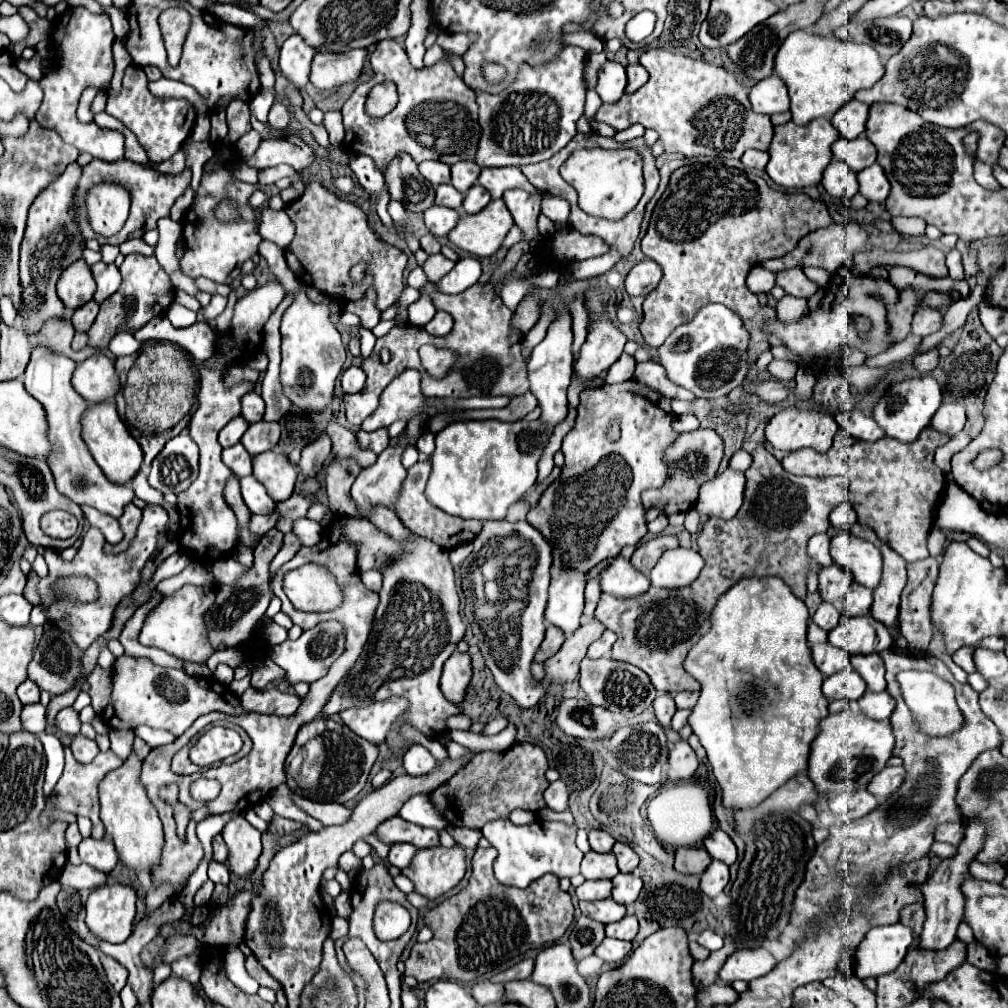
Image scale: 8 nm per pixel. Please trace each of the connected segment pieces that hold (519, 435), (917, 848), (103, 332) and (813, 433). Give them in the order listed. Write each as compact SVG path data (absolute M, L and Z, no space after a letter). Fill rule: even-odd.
M466 420L452 422L436 434L436 450L430 456L432 472L426 486L426 498L436 508L446 514L460 518L478 518L478 520L502 520L506 510L518 502L524 492L536 482L536 464L546 446L544 428L534 422L502 422L502 420Z
M888 648L886 652L880 652L880 656L886 668L886 682L888 682L886 690L896 700L896 708L890 716L890 724L896 738L894 756L900 756L904 760L906 778L902 786L892 796L888 796L888 800L884 800L878 808L874 808L874 812L868 812L866 816L862 816L862 820L856 820L848 826L842 824L842 826L830 828L830 836L822 844L818 844L808 864L806 878L800 884L794 900L792 922L800 928L800 938L810 934L810 924L814 922L814 918L826 918L832 914L830 906L834 898L842 898L846 894L844 888L840 888L840 880L838 880L840 854L844 854L844 858L854 858L854 864L858 864L860 868L860 876L862 876L860 882L864 884L868 876L864 872L870 872L872 876L880 876L890 866L918 860L920 856L928 854L934 842L936 826L946 822L962 822L962 812L956 804L958 780L964 776L964 772L970 768L970 764L976 760L978 754L986 750L998 750L1002 744L1002 736L998 734L994 722L988 716L984 716L984 712L978 706L978 692L970 684L960 684L942 660L930 654L910 654L910 652L900 654L900 652L894 652L892 648ZM904 668L930 670L942 676L944 680L948 680L956 688L956 700L966 718L964 728L942 738L916 732L914 720L910 716L910 710L904 704L902 692L896 682L896 674Z
M130 254L130 256L126 256L124 264L120 266L120 274L122 274L122 286L112 298L108 298L106 302L100 304L100 312L96 316L96 322L88 330L88 346L106 348L110 344L112 336L122 330L120 326L128 326L124 330L136 332L138 328L142 328L152 318L166 312L168 306L172 304L172 298L174 298L172 290L174 288L172 288L172 282L170 282L168 274L158 264L156 256ZM162 294L164 294L164 308L162 308Z
M788 408L778 412L768 422L766 440L772 444L772 448L782 452L794 452L800 448L826 452L832 446L836 430L838 422L830 414Z

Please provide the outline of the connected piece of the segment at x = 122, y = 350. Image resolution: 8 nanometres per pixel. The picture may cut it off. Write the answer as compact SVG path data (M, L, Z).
M114 336L112 344L108 346L116 356L126 356L126 354L134 354L140 350L142 344L126 344L126 340L120 340L120 336Z

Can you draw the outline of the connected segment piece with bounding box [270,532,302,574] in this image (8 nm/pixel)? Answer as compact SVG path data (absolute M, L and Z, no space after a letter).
M292 532L284 536L284 542L286 542L286 546L276 554L276 558L274 558L272 564L270 564L270 566L272 566L272 574L278 570L278 566L282 566L284 562L288 562L288 560L300 550L300 546L302 546L300 540L298 540L298 536L292 534Z

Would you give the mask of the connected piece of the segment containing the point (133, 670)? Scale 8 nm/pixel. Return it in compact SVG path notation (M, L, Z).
M124 654L112 666L112 694L110 694L112 712L108 712L108 706L106 706L106 710L102 712L102 720L110 728L134 730L146 724L152 728L168 730L174 736L180 736L192 726L192 722L198 716L204 716L208 712L224 712L232 716L246 714L244 708L240 706L238 696L230 698L230 692L220 688L216 694L212 686L214 684L210 678L188 676L184 670L162 668L148 658L132 658Z

